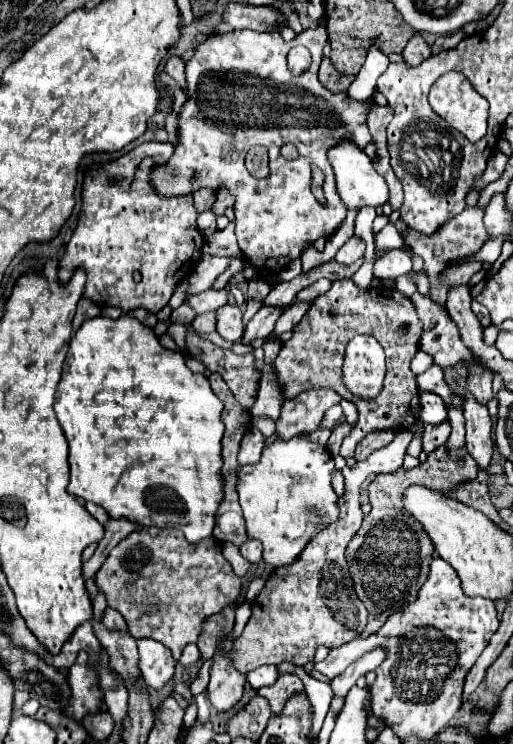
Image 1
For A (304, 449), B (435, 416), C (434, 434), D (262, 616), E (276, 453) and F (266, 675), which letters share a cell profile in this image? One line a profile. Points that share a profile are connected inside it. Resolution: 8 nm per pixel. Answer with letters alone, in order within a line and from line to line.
A E
B
C
D
F

